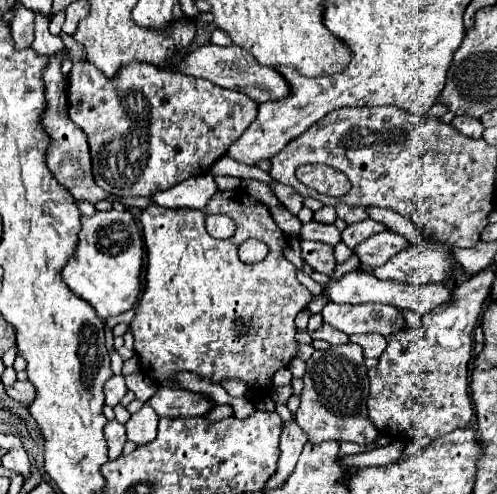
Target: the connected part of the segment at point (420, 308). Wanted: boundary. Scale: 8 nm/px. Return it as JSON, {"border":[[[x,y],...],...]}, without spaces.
{"border":[[[350,271],[350,273],[342,275],[340,279],[330,279],[324,285],[324,291],[336,303],[370,303],[370,301],[388,303],[398,309],[412,309],[418,315],[424,315],[450,299],[450,289],[446,285],[438,285],[438,283],[408,285],[408,283],[400,283],[400,281],[384,281],[384,279],[378,279],[376,275],[364,273],[364,271]]]}

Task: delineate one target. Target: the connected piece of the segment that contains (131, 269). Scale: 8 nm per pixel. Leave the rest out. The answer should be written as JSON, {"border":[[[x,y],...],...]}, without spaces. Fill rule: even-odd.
{"border":[[[98,211],[94,217],[84,217],[80,231],[80,247],[64,267],[64,283],[82,299],[88,299],[100,319],[120,315],[136,305],[142,291],[142,257],[144,245],[130,211]]]}

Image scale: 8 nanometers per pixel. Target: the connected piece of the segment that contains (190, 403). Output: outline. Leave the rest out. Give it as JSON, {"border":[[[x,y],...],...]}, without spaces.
{"border":[[[158,387],[148,403],[160,417],[202,417],[212,409],[212,403],[196,393],[166,387]]]}

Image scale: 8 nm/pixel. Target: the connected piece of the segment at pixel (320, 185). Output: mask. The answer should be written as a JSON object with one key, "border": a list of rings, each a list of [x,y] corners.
{"border":[[[321,164],[303,165],[296,170],[295,175],[301,183],[321,194],[342,197],[350,191],[350,181],[334,167]]]}

